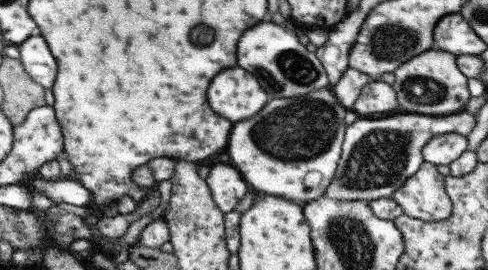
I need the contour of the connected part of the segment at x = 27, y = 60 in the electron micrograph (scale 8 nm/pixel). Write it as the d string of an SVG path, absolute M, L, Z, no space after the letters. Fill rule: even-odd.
M34 34L19 44L18 48L19 62L30 78L46 90L53 89L56 80L56 60L50 54L50 48L44 42L44 38Z

